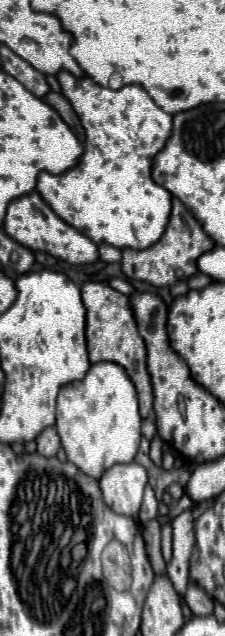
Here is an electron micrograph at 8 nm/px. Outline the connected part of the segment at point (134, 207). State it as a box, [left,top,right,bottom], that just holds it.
[35,71,173,249]

